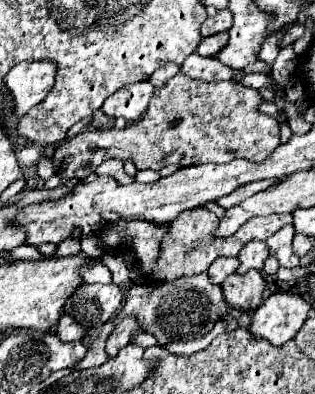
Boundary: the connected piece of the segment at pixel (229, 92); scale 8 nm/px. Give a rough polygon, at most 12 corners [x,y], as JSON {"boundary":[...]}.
{"boundary":[[181,72],[123,130],[57,144],[81,182],[111,158],[137,170],[261,162],[279,122],[261,94]]}

